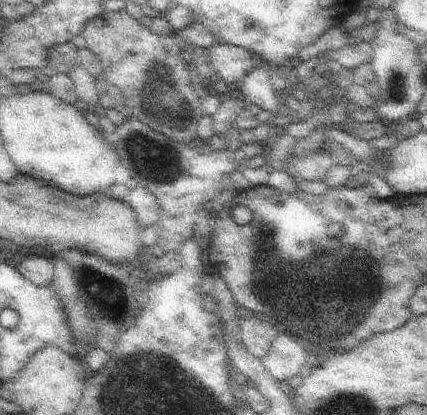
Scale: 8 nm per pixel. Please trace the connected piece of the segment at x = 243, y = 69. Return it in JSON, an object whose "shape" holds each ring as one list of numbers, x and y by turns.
{"shape":[[226,43,214,44,208,50,208,59,218,76,226,83,242,83,244,77,265,60,254,51]]}

